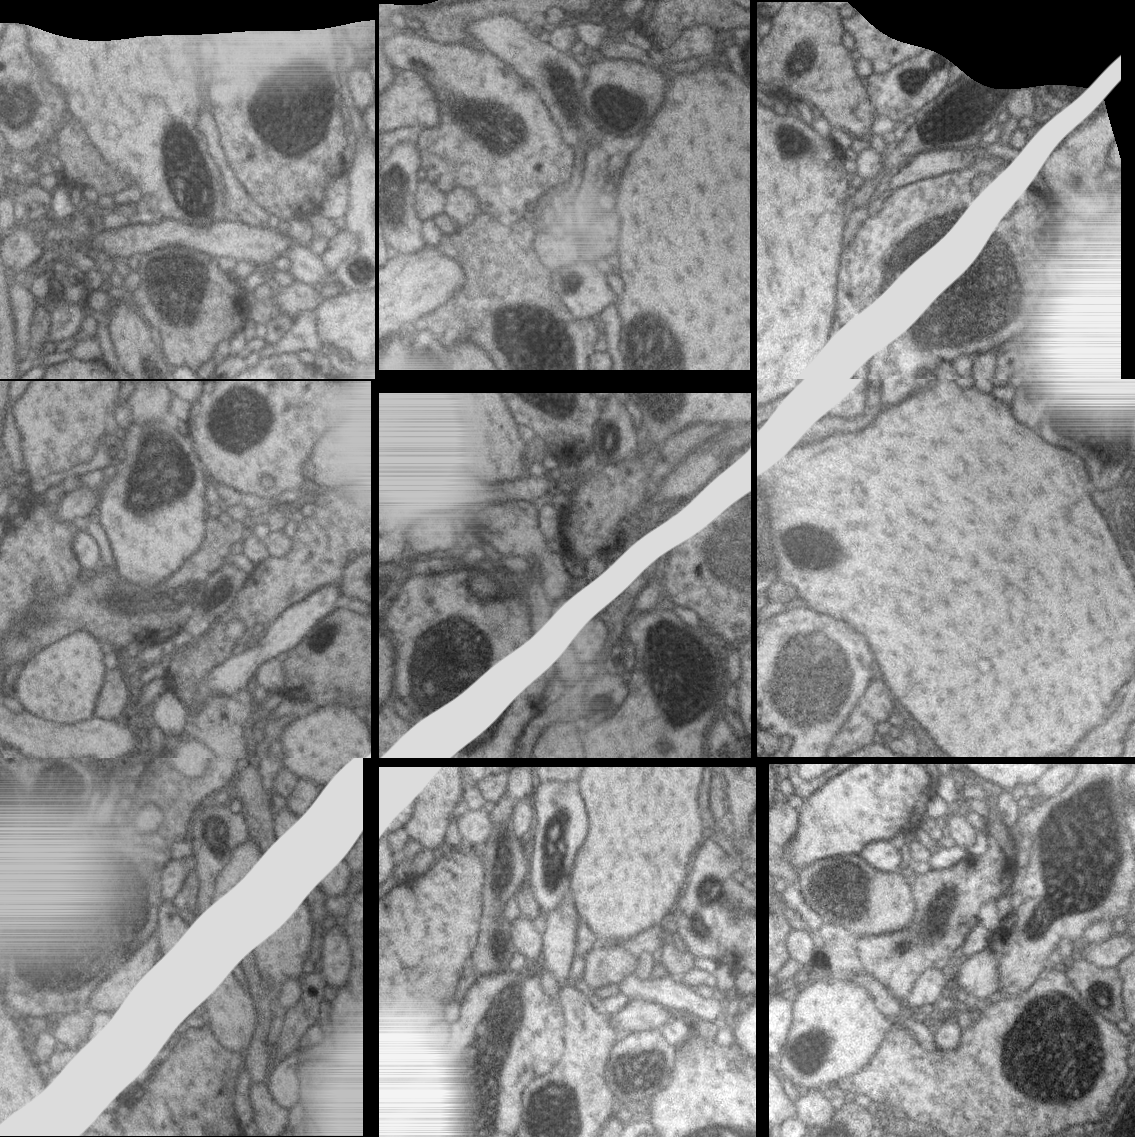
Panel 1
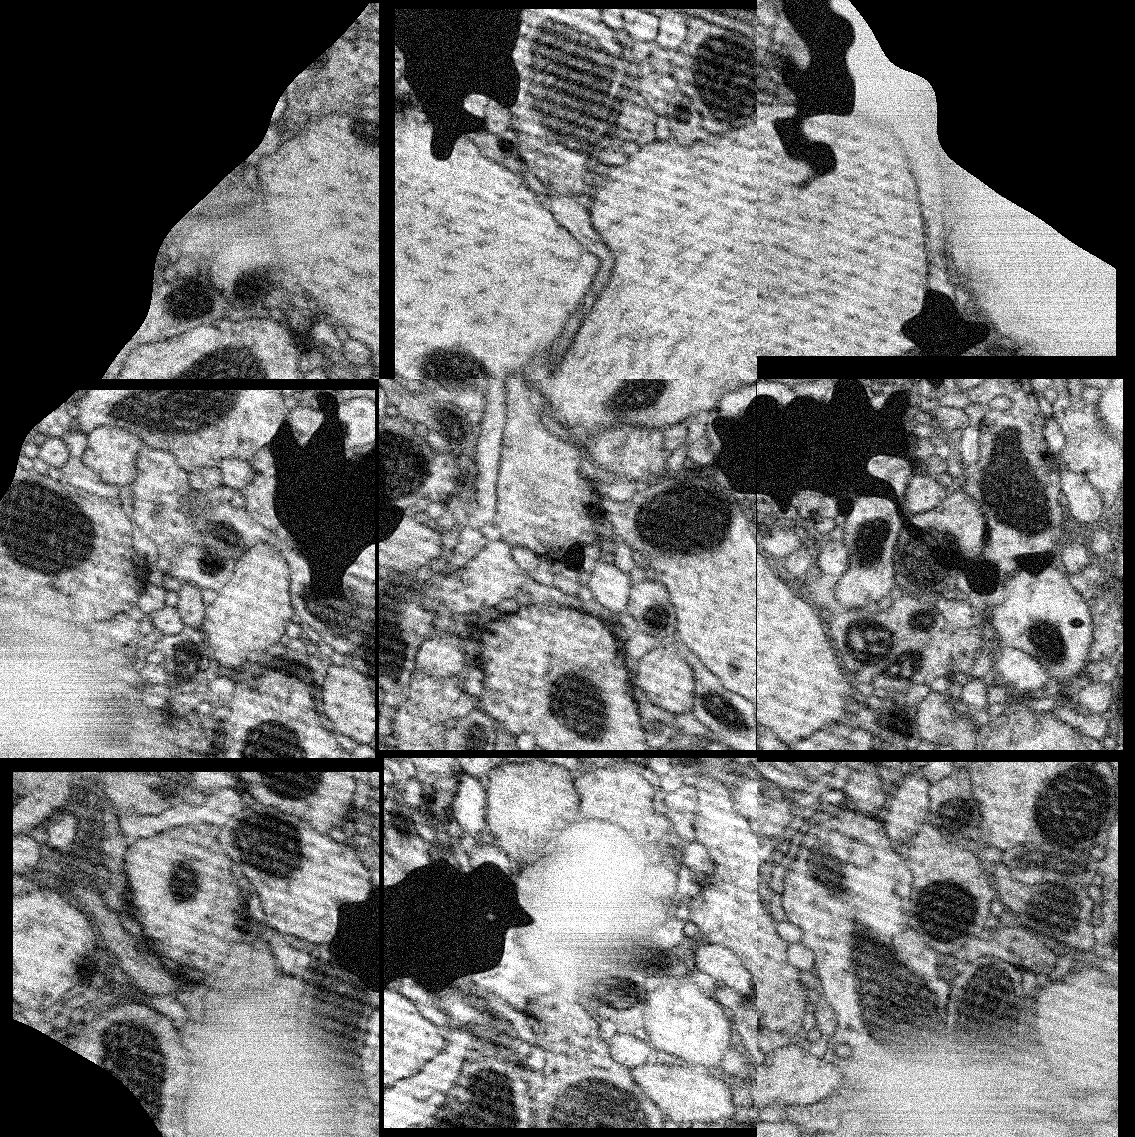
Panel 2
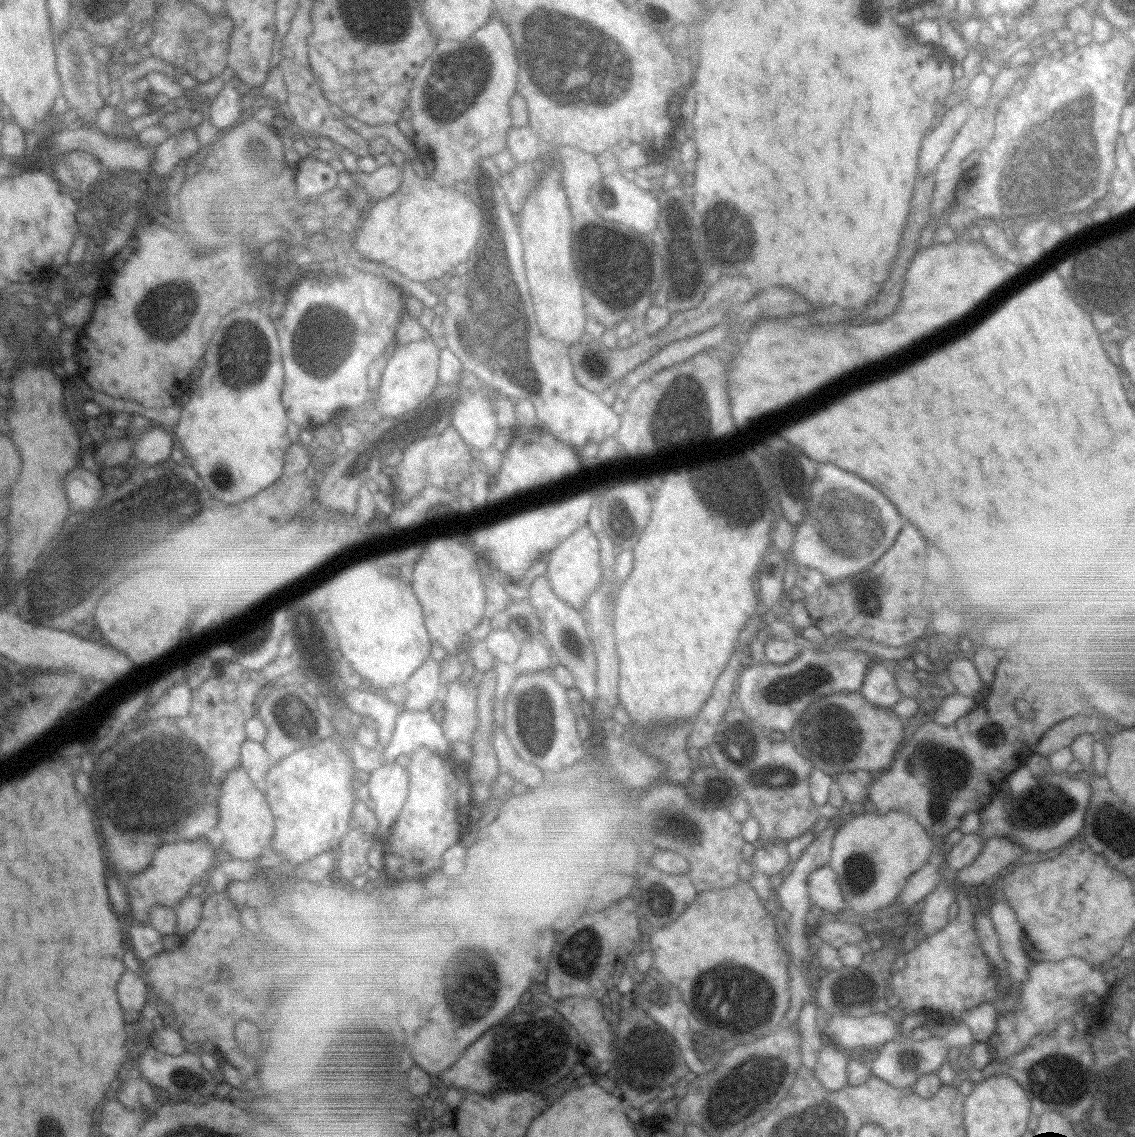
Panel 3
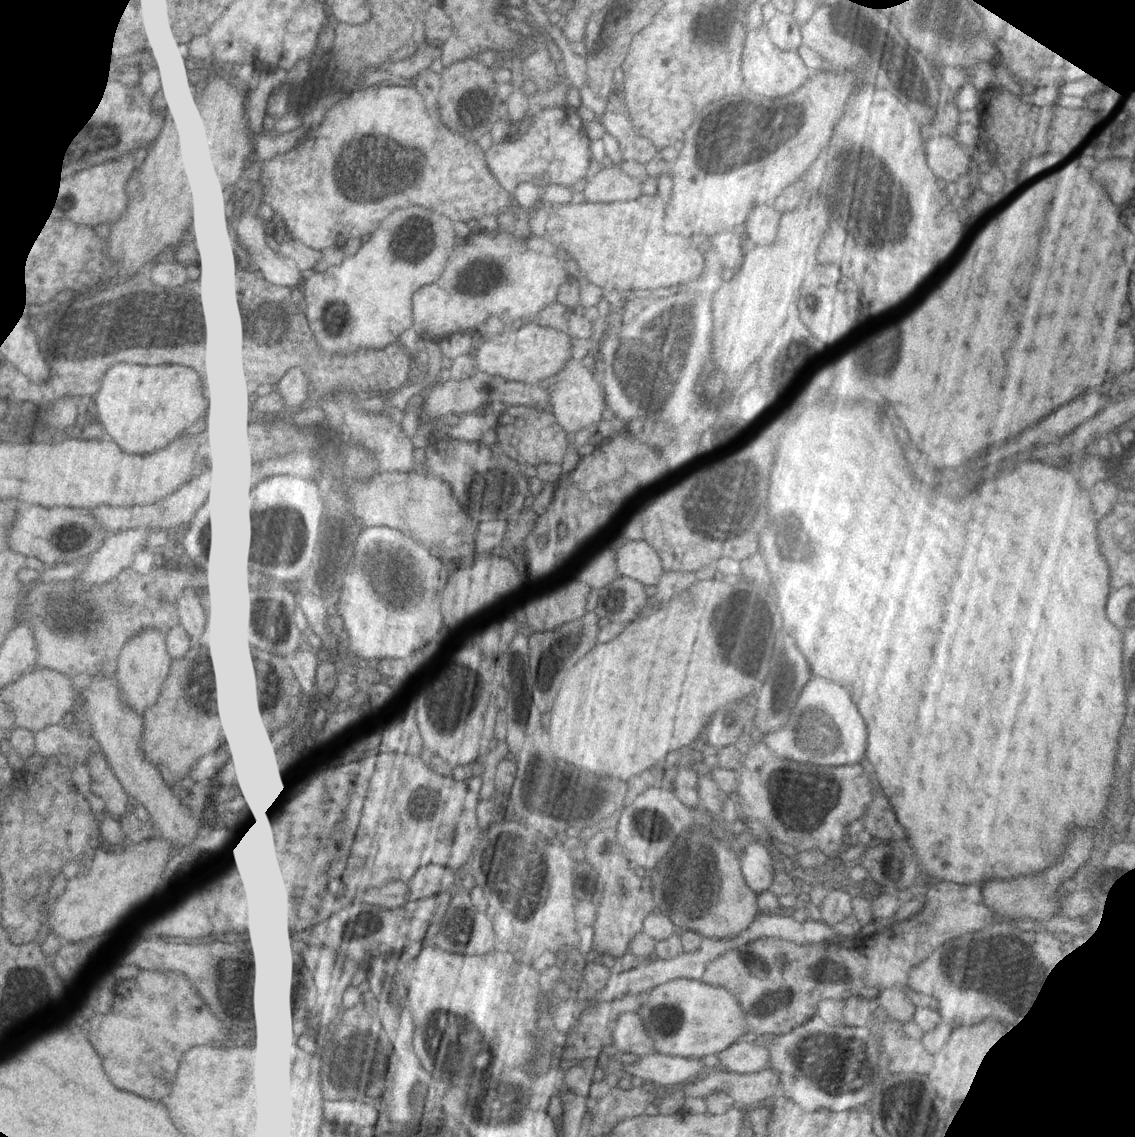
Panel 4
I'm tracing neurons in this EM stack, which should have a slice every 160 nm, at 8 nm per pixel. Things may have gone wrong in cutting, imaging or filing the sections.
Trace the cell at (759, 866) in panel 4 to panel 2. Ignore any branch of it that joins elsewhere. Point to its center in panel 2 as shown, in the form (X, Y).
(923, 493)

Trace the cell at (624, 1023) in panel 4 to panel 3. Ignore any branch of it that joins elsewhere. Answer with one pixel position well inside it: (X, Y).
(824, 892)

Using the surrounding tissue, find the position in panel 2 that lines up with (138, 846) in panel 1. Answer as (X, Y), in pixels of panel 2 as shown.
(575, 1066)

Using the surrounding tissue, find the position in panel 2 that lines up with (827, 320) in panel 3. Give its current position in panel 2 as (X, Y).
(563, 334)

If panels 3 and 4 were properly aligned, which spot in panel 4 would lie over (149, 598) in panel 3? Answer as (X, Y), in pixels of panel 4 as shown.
(168, 389)

